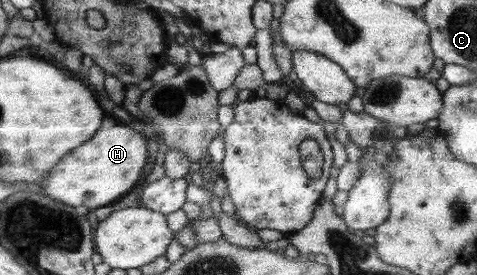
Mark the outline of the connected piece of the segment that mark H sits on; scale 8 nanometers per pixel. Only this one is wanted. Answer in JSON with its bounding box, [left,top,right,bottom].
[42,123,148,208]

